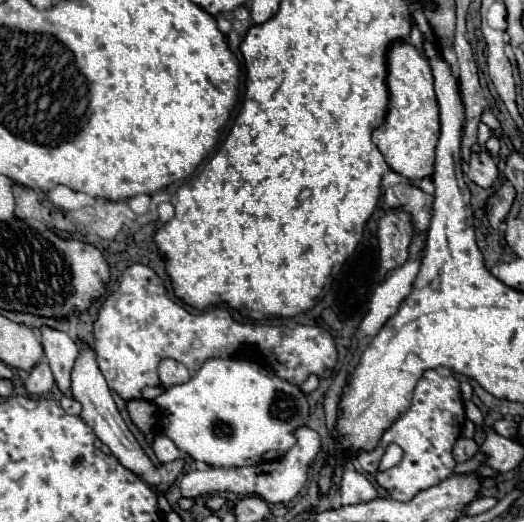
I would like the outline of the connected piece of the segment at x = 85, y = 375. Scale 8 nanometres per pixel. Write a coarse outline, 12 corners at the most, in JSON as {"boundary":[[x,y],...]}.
{"boundary":[[81,347],[71,391],[81,419],[145,483],[169,489],[185,467],[153,467],[121,419],[95,363]]}

